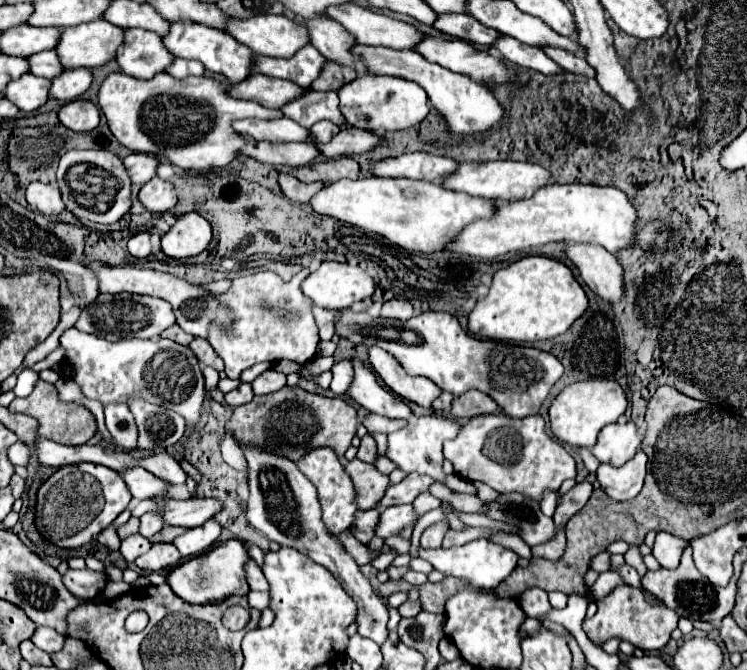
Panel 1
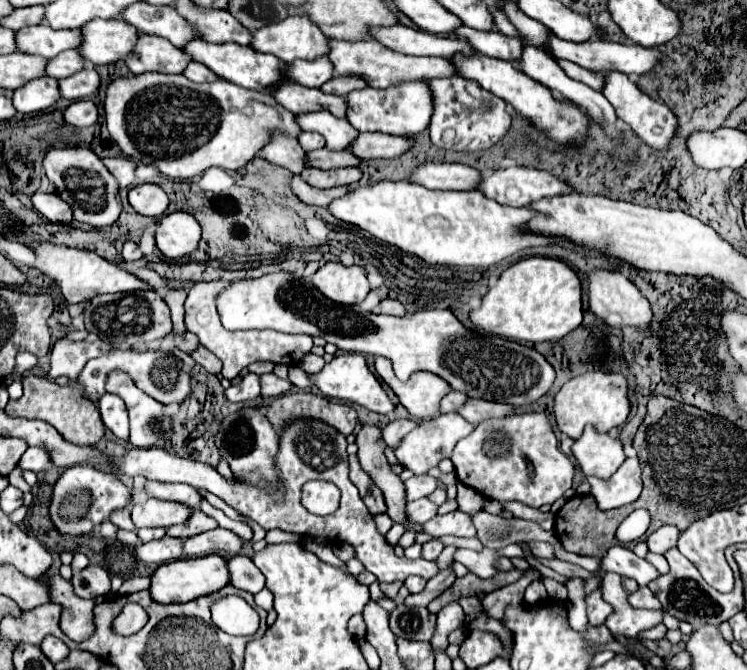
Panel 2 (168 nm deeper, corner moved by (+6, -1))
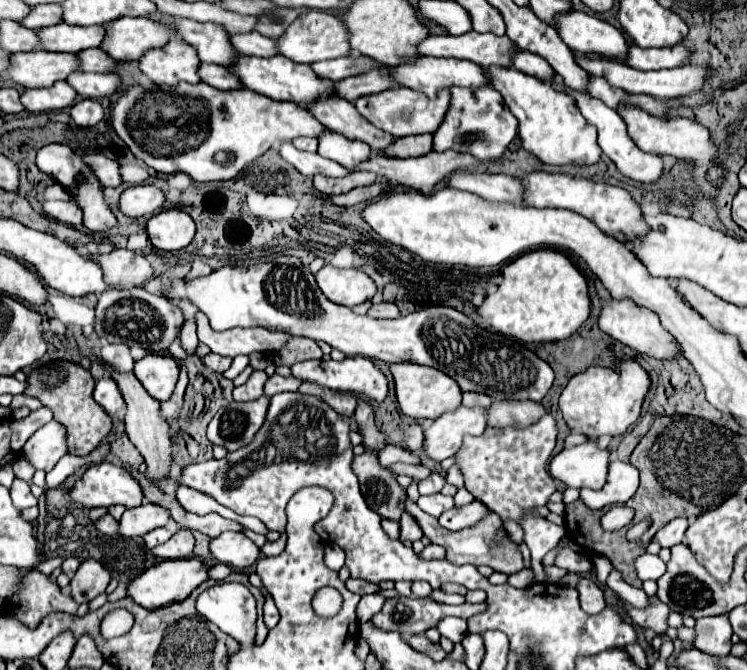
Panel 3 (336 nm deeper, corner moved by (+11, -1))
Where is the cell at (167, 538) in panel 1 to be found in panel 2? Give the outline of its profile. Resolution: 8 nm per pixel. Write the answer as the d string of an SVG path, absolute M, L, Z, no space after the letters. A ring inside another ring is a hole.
M197 510L197 512L193 512L193 514L187 518L187 522L183 522L183 524L179 524L179 526L167 528L167 534L169 534L169 536L177 536L177 538L191 538L191 536L195 536L195 534L213 530L213 528L217 528L217 526L219 526L217 520L213 520L211 516L207 516L207 514L203 514L203 512Z

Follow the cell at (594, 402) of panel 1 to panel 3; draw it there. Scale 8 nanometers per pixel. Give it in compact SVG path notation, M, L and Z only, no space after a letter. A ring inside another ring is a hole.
M634 360L622 362L618 368L590 366L586 372L580 372L568 380L560 394L558 406L570 430L576 430L588 438L598 438L602 434L620 436L632 422L636 422L648 386L650 380L646 370Z

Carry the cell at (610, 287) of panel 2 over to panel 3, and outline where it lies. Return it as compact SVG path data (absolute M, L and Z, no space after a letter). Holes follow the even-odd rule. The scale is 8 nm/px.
M610 298L602 310L600 310L600 316L598 316L598 326L602 332L610 334L612 338L616 338L618 342L630 346L632 350L640 352L640 354L646 354L646 356L652 356L652 358L672 358L676 352L678 352L678 346L676 346L676 340L672 338L672 334L668 334L666 330L662 330L660 326L660 320L656 318L656 314L652 314L650 310L644 310L642 306L636 306L630 298L622 298L622 300L616 300L616 298Z

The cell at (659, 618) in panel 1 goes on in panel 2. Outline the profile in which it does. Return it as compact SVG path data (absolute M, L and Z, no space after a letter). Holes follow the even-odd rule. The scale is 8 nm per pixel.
M593 590L591 594L587 594L585 602L587 602L587 618L589 618L589 624L593 624L593 626L603 624L605 618L613 612L611 606L601 598L599 590Z

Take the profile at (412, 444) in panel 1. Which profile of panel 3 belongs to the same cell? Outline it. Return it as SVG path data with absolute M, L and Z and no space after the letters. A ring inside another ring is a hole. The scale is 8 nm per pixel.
M456 408L454 412L446 412L436 418L424 430L424 446L422 452L442 462L456 454L464 436L480 436L486 428L486 416L482 408Z

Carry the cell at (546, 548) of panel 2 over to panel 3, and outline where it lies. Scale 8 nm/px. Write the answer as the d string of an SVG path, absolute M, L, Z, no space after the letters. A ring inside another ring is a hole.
M558 546L558 554L556 554L556 566L568 570L568 572L576 572L576 574L586 574L592 570L592 562L582 558L580 554L572 552L566 546Z

